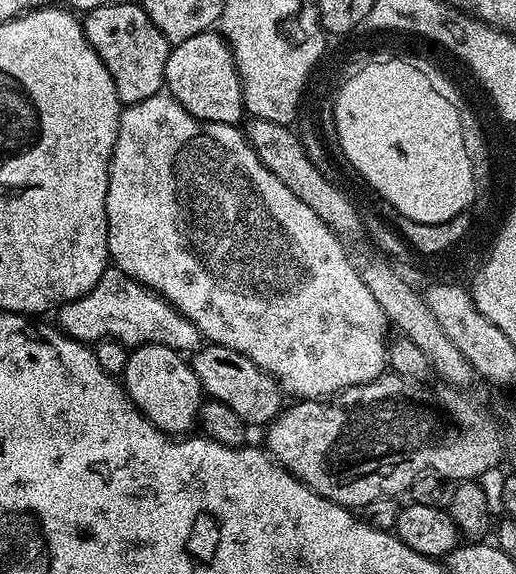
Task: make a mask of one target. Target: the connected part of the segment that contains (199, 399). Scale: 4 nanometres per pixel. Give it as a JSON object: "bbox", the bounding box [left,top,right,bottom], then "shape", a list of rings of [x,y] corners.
{"bbox":[121,344,205,438],"shape":[[[160,344],[132,347],[127,354],[125,370],[121,373],[121,383],[137,410],[149,422],[153,422],[157,430],[179,438],[190,433],[194,429],[191,427],[196,427],[205,393],[184,353],[174,352],[169,346]]]}

